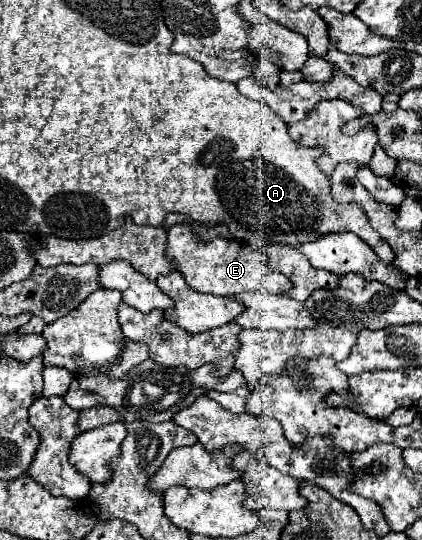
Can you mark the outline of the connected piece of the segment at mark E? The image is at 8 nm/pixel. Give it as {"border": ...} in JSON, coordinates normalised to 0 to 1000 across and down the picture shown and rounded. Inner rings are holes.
{"border":[[[417,415],[398,426],[393,474],[412,485],[417,500],[441,515],[441,526],[464,541],[493,541],[507,548],[550,548],[592,537],[635,537],[635,541],[664,537],[664,530],[654,530],[659,515],[649,515],[635,496],[630,474],[621,474],[602,456],[531,441],[512,441],[493,452],[479,452],[464,437],[455,437],[450,422],[436,415]]]}

